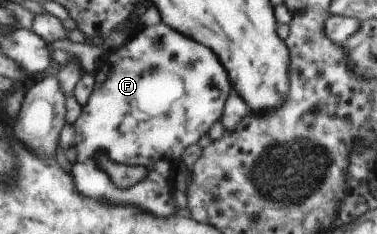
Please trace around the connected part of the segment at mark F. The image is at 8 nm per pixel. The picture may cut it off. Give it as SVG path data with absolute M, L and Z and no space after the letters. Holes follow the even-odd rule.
M162 21L157 25L139 28L133 38L122 48L114 51L110 61L98 70L96 89L90 103L83 107L83 114L74 123L74 147L77 150L77 161L72 169L80 191L94 199L104 199L110 203L132 203L140 209L152 212L160 217L178 215L178 203L172 195L170 177L174 173L174 163L182 161L182 155L220 119L222 107L233 87L228 79L226 69L218 56L204 44L200 45L194 38L182 35L180 31ZM98 155L108 155L116 163L144 165L150 169L148 179L134 187L124 190L116 185L115 180L100 167Z

